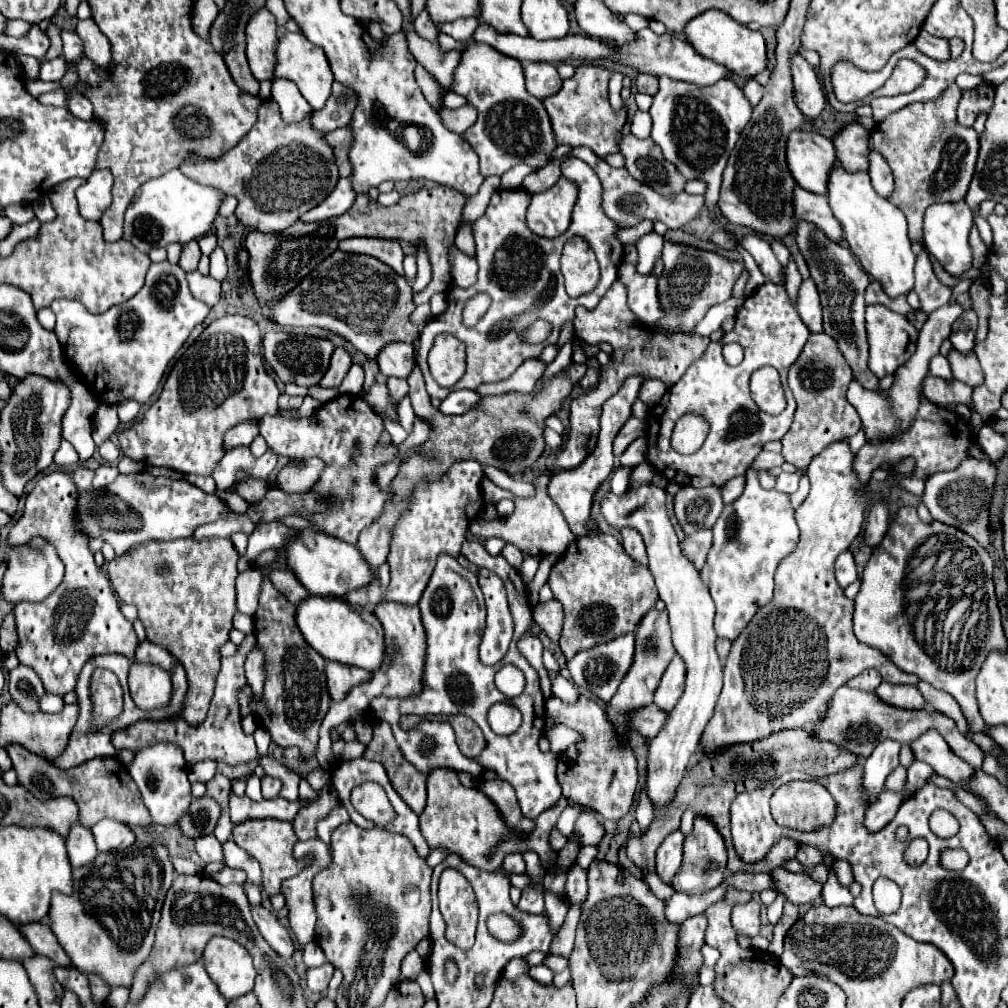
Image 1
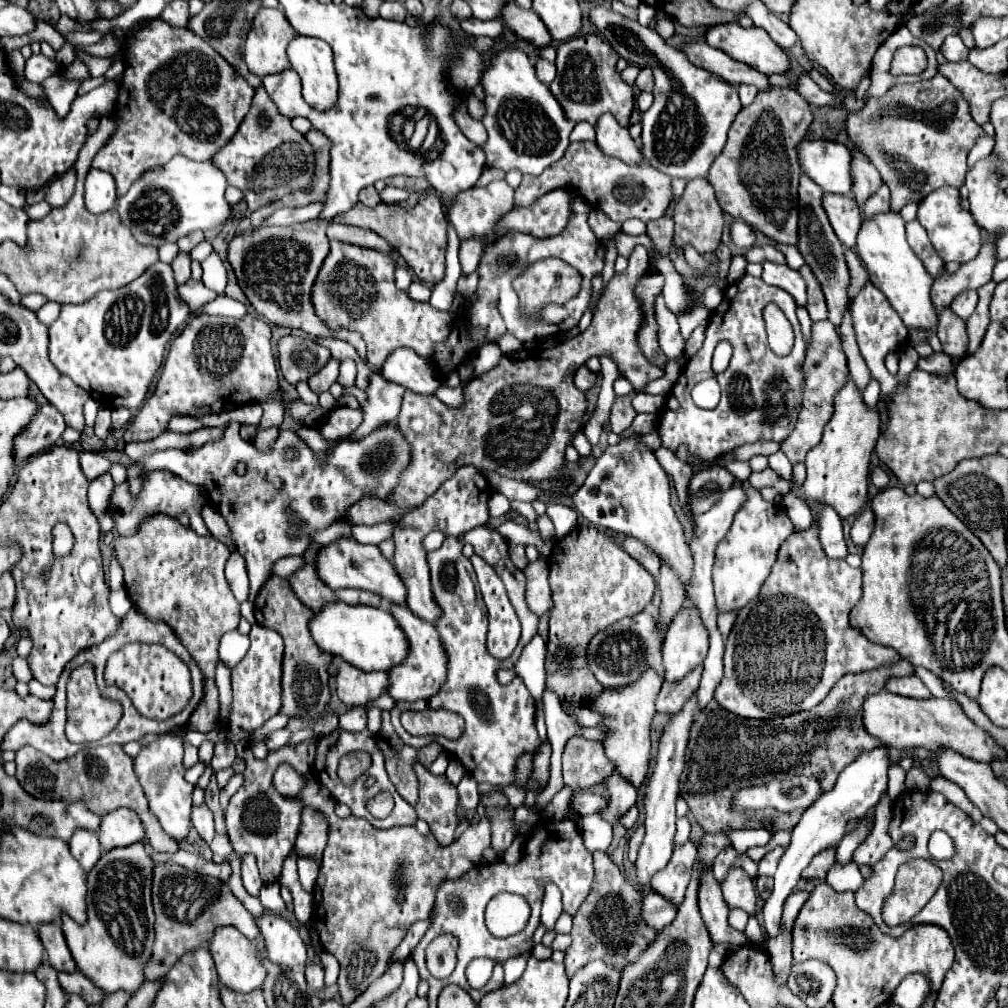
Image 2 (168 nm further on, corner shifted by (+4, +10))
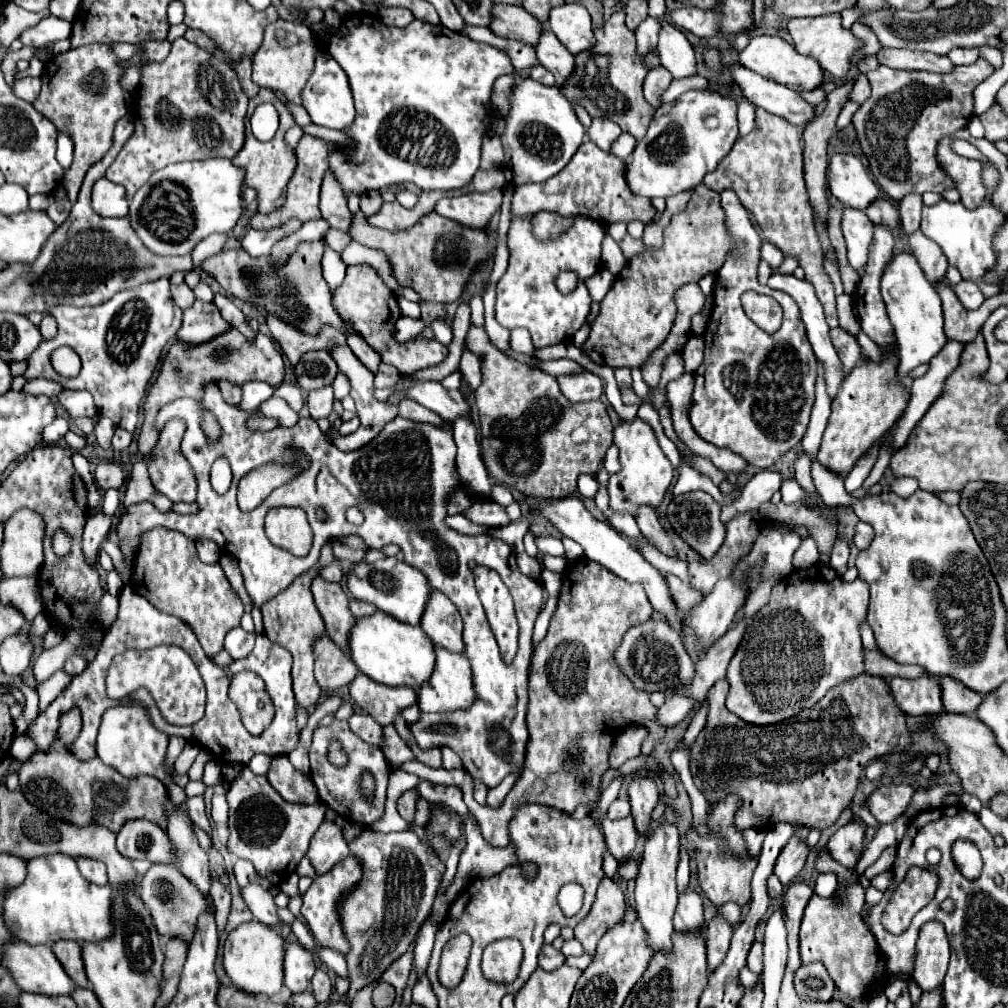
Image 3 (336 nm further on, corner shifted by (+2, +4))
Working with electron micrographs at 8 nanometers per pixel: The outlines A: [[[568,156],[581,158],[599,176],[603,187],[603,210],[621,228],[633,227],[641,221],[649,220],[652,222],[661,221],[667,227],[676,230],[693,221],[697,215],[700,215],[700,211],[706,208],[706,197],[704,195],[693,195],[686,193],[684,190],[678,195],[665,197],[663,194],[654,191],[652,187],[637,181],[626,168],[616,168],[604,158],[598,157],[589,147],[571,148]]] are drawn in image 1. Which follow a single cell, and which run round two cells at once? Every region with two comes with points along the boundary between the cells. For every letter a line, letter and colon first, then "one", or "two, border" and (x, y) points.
A: one

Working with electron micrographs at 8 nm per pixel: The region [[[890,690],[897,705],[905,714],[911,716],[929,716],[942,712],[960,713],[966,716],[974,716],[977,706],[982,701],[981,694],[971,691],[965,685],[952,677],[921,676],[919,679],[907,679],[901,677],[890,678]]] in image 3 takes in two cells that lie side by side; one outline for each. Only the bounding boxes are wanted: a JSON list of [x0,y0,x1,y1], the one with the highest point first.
[[890,677,944,716],[936,677,982,716]]

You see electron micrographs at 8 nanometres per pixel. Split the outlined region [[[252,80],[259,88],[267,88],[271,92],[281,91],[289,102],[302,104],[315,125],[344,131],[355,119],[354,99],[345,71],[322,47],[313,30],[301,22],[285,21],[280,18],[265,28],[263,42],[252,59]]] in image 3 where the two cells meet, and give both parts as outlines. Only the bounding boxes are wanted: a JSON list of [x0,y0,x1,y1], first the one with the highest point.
[[252,19,322,104],[301,47,355,131]]

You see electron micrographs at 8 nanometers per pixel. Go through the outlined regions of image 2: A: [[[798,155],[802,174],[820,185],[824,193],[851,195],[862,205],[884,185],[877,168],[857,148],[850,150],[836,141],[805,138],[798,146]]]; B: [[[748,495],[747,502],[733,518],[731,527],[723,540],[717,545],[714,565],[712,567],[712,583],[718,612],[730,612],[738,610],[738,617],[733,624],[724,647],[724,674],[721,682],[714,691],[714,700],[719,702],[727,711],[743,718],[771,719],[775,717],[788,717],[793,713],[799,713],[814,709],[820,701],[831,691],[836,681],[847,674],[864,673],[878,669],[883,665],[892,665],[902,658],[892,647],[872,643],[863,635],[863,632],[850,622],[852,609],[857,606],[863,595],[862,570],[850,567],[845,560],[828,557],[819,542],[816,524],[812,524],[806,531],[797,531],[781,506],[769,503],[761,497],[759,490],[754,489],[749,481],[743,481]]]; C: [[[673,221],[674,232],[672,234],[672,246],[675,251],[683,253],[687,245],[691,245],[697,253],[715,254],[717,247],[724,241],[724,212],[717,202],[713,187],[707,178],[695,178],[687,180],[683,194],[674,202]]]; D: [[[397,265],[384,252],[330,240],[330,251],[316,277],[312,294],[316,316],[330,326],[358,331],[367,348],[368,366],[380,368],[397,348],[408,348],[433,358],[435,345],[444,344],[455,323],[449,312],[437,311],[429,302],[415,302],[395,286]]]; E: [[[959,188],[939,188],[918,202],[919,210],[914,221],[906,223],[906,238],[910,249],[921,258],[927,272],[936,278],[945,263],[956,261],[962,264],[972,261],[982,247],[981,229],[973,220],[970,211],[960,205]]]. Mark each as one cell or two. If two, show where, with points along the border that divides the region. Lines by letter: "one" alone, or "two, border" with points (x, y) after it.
A: two, border (852, 150), (851, 175), (853, 183), (851, 194)
B: two, border (796, 530), (778, 548), (770, 573), (762, 583), (758, 594), (738, 610)
C: one
D: one
E: two, border (916, 218), (925, 229), (932, 247), (943, 264)

